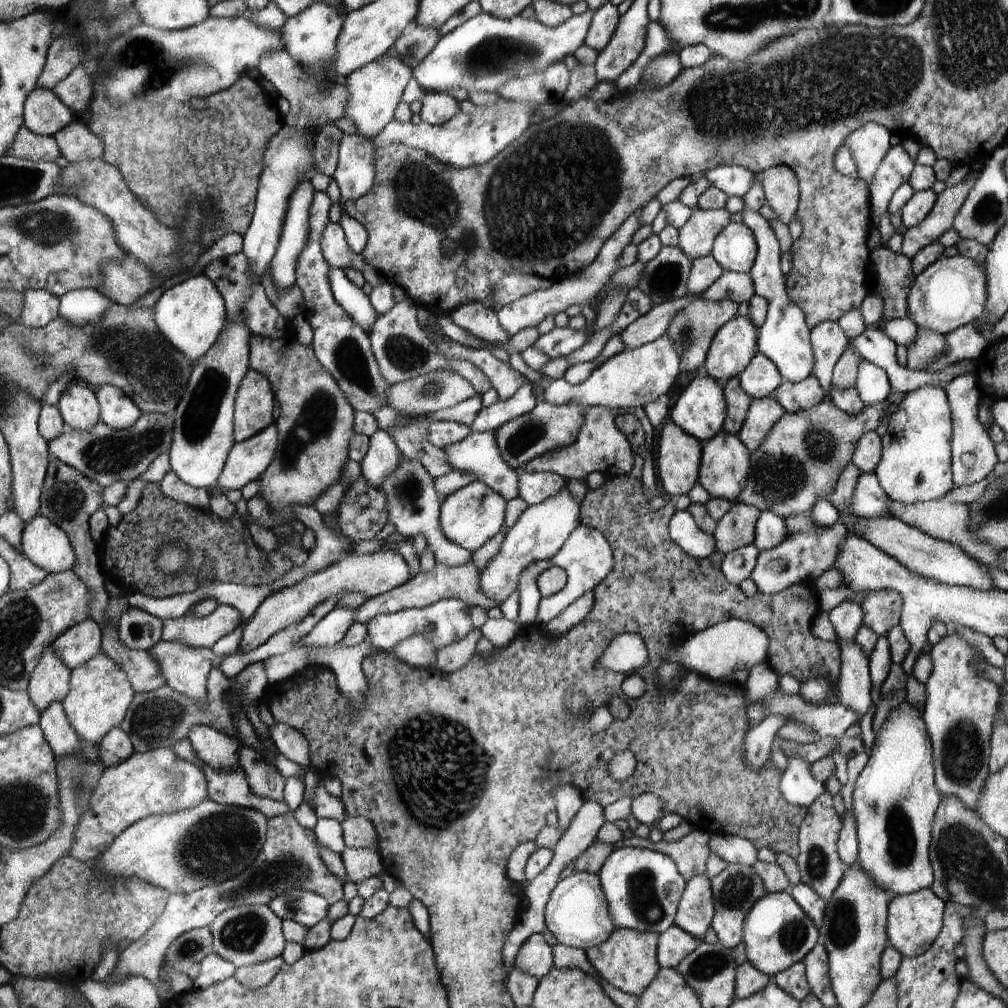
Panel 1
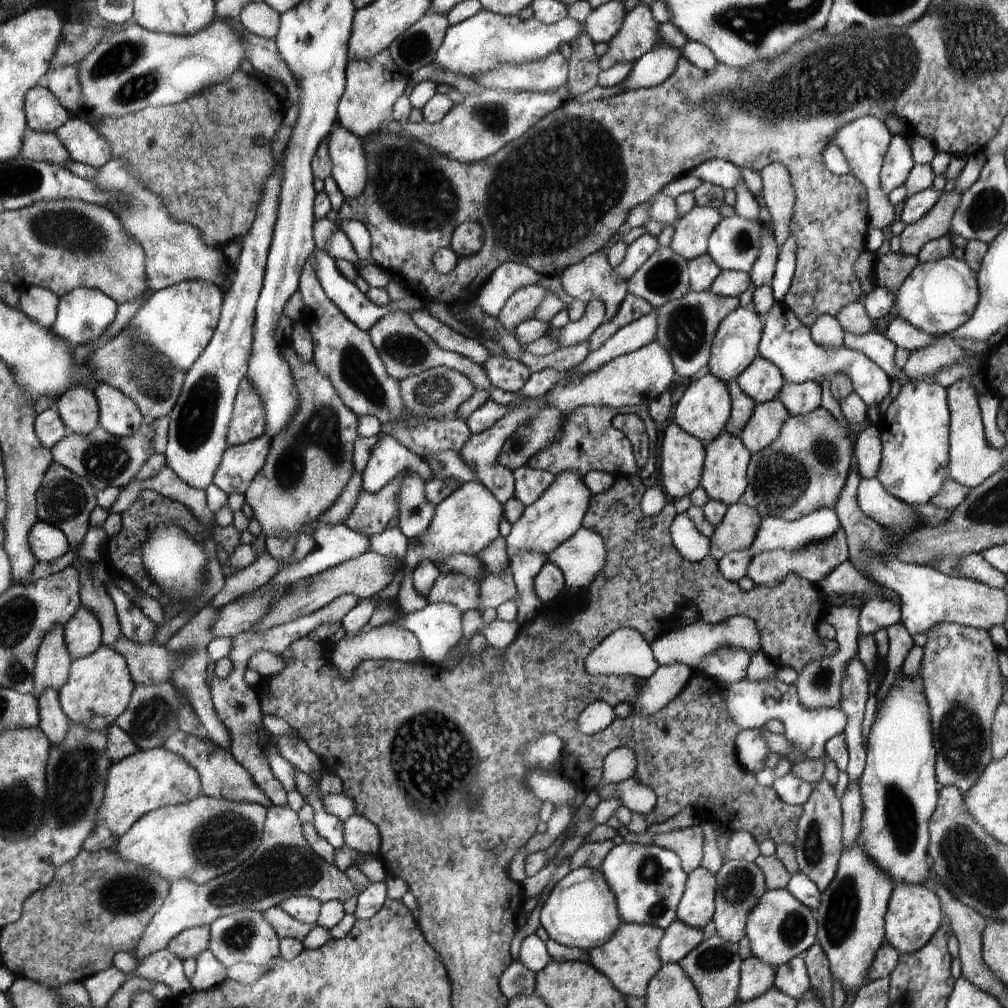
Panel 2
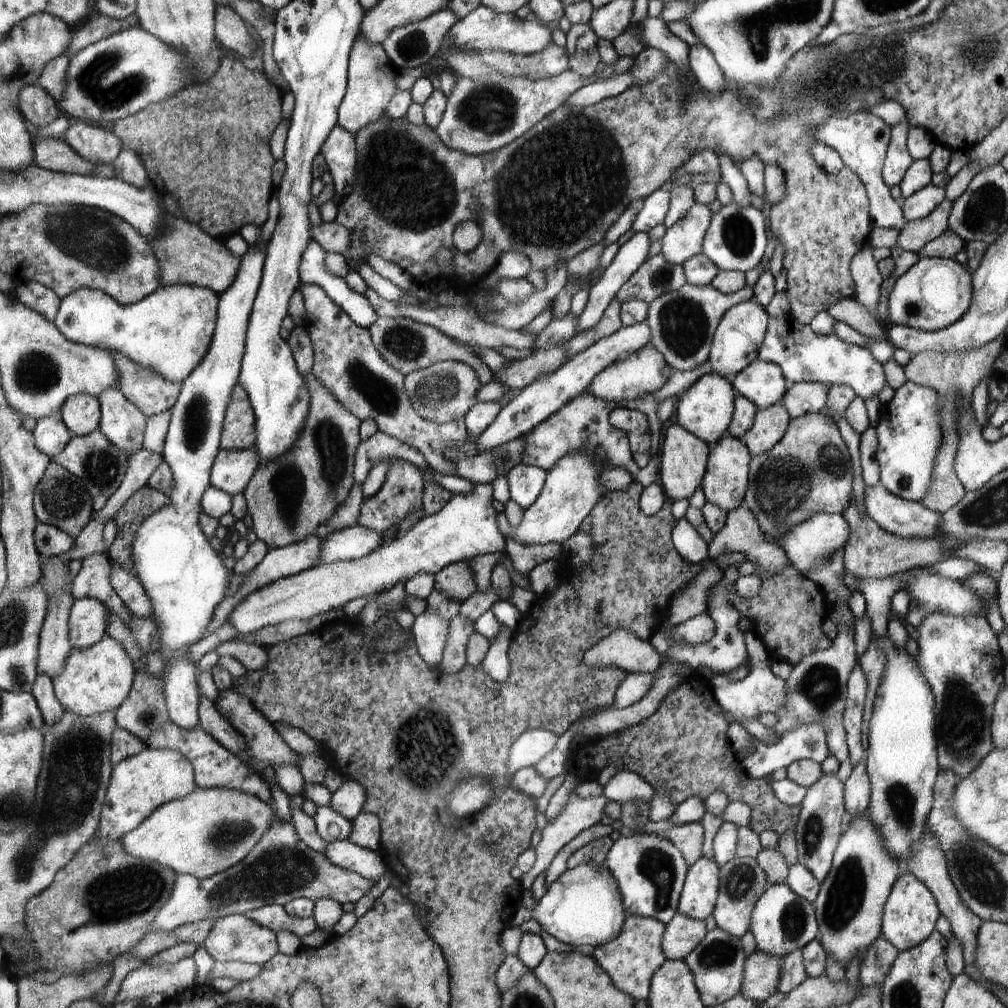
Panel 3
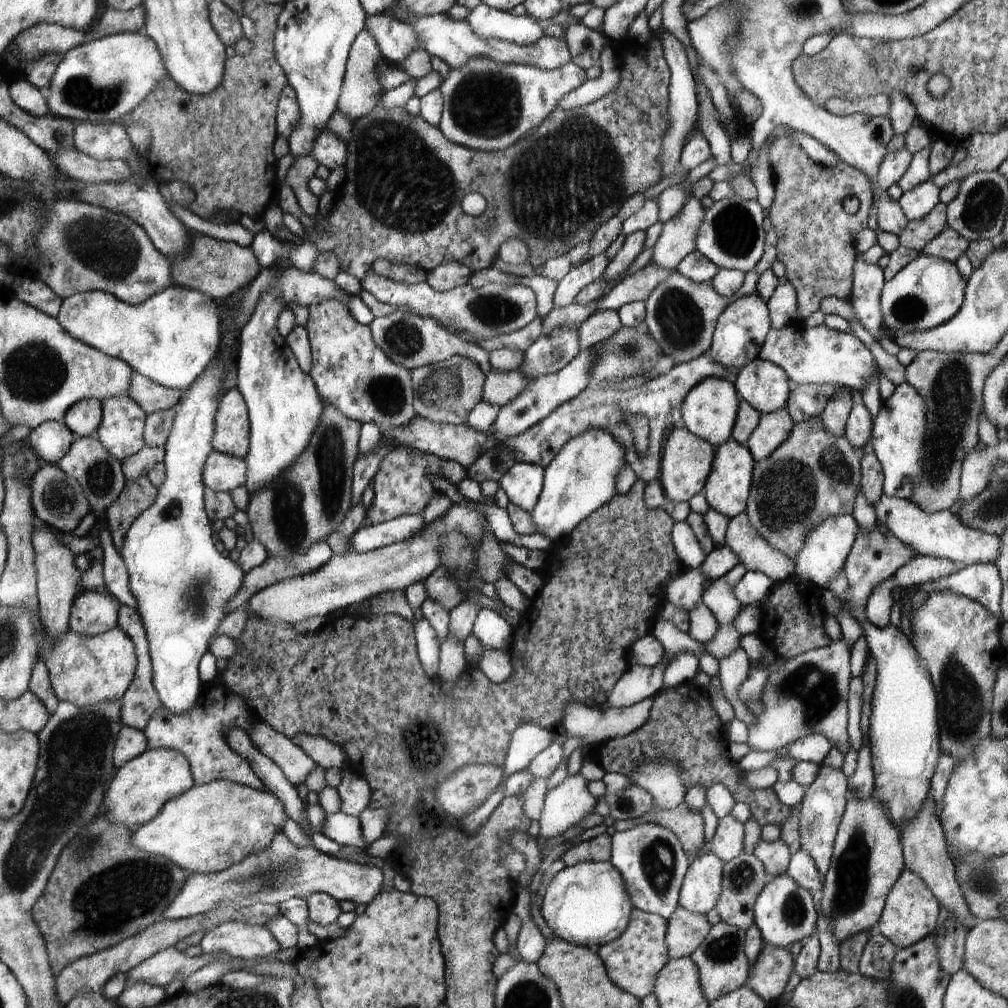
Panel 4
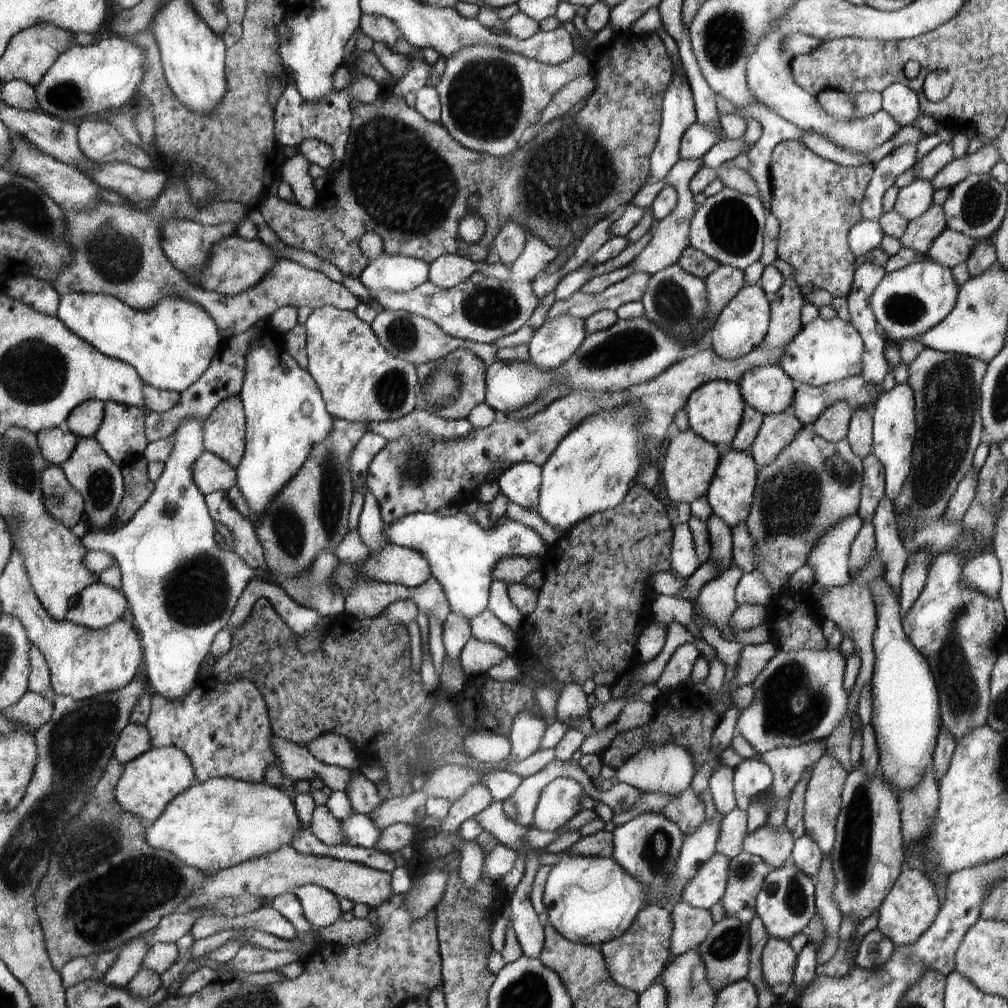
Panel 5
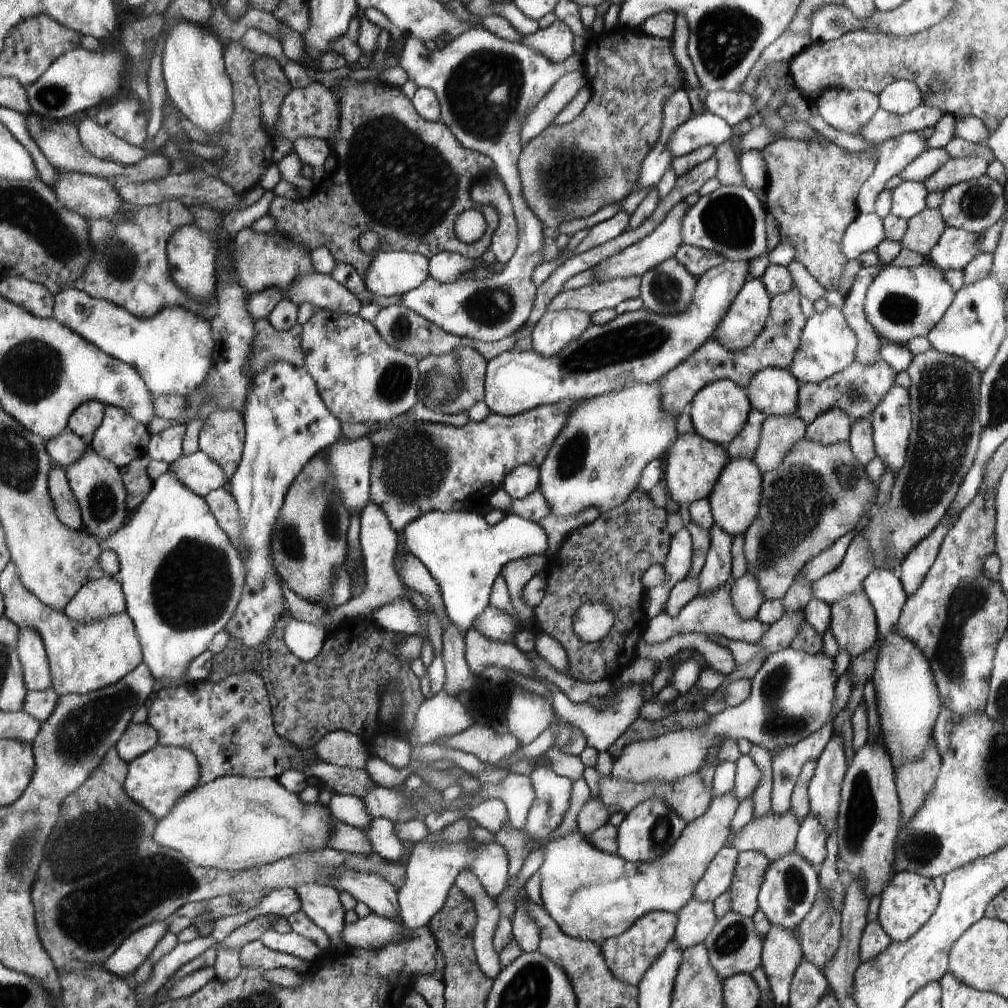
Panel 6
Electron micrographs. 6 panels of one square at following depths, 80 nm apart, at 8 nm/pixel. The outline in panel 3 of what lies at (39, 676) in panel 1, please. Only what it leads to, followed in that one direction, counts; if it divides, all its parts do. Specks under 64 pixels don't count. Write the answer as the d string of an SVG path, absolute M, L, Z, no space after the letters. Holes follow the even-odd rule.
M39 556L41 560L42 578L44 578L44 592L50 600L48 604L47 616L44 616L43 629L39 635L39 658L37 666L40 674L48 674L50 679L58 674L62 674L64 664L71 652L70 636L70 612L73 605L73 595L71 594L70 572L68 564L64 564L59 556Z

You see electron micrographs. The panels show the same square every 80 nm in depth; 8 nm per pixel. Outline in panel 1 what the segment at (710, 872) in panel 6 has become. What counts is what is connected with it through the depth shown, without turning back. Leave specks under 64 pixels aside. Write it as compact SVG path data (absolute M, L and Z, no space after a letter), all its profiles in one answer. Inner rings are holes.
M698 875L687 881L675 916L675 926L702 942L714 923L714 914L714 893L708 876Z

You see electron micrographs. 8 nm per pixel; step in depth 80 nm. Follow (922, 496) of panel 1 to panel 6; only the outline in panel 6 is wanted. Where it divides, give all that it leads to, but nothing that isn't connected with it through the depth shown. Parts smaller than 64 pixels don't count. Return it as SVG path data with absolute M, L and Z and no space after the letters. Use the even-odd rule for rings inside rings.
M897 383L870 416L876 454L894 474L904 466L912 425L908 389Z

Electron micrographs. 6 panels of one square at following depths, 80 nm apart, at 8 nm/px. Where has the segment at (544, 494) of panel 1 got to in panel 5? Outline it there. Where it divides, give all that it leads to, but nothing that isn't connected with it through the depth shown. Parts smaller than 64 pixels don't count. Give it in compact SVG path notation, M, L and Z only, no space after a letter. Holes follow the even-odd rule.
M519 463L508 467L496 481L498 491L510 501L534 511L541 488L541 468L533 463Z

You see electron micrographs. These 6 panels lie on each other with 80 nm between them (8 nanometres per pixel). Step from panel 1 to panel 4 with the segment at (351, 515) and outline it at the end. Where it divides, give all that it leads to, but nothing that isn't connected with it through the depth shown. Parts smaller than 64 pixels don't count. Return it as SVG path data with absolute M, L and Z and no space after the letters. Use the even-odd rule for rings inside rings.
M404 445L388 451L370 482L375 488L375 500L372 508L365 512L368 520L364 525L378 525L408 514L423 514L428 503L438 492L433 486L432 478L445 476L443 464L444 459L434 453L419 452Z

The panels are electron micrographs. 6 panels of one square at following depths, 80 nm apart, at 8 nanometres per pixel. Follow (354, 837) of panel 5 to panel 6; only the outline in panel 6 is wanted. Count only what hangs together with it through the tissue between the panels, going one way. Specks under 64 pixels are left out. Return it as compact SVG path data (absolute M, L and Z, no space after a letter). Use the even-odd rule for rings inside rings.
M372 818L363 832L366 834L366 840L370 842L370 846L376 850L379 856L382 856L385 860L401 864L404 846L398 840L398 836L394 832L394 824L390 820Z

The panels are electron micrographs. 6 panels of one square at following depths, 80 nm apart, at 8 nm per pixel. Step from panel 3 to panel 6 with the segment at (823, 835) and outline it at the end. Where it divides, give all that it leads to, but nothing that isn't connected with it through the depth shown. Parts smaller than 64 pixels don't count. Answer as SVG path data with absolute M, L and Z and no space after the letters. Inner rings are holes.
M834 730L826 748L816 761L816 770L808 786L810 814L816 814L830 835L839 814L841 783L848 764L842 735Z

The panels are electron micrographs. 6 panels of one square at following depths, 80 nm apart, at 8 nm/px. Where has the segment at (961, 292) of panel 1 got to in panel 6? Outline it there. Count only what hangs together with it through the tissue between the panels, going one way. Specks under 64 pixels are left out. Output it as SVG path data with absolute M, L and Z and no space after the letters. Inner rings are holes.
M929 260L910 268L882 265L878 276L868 286L864 316L882 341L905 346L914 338L928 336L954 298L955 292L947 284L944 273Z

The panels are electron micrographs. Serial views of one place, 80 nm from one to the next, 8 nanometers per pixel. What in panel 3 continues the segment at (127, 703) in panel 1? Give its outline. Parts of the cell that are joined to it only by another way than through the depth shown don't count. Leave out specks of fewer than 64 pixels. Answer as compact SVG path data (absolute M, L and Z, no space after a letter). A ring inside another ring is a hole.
M105 635L99 644L88 648L71 646L62 674L54 676L51 681L55 696L59 698L63 709L80 716L92 716L104 714L108 710L116 711L128 698L136 672L136 664L124 650L124 644L120 644L112 636Z

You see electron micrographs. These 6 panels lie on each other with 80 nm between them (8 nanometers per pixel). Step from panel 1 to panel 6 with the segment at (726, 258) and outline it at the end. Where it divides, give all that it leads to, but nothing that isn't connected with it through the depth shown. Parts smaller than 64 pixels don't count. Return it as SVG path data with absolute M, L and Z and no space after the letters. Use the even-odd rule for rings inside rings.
M721 185L710 194L701 195L683 219L683 243L716 250L727 260L750 262L767 253L767 236L764 220L754 220L750 228L750 198L757 196L744 185Z

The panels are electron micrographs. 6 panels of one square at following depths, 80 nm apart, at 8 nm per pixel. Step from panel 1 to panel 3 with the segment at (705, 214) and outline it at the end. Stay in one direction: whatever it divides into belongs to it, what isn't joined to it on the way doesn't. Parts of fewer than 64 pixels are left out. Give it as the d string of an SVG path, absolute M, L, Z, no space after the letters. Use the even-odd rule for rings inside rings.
M694 202L687 216L674 220L674 226L665 228L660 254L672 264L682 265L688 258L702 253L712 214L708 205Z

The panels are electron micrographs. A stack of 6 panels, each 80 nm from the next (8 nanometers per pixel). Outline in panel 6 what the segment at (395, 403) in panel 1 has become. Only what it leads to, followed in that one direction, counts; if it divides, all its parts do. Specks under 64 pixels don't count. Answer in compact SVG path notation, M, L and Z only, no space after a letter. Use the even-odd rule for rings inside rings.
M456 346L452 348L449 354L431 355L419 359L419 370L422 374L419 380L419 402L422 402L426 408L430 408L432 411L442 412L443 414L467 413L476 402L484 401L484 370L487 370L486 360L484 360L482 354L478 354L471 347Z

